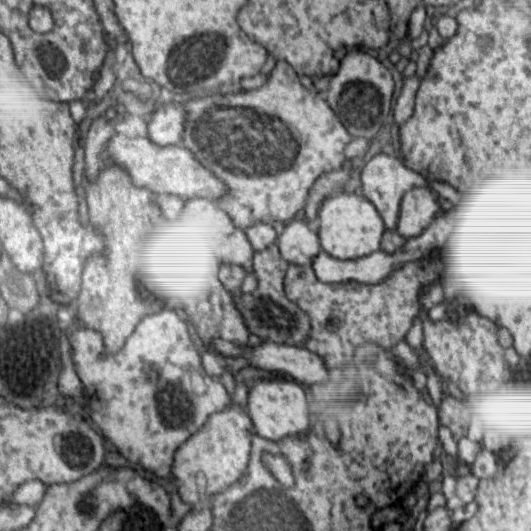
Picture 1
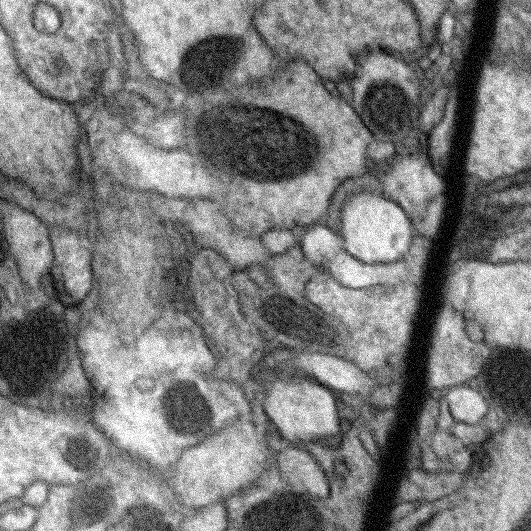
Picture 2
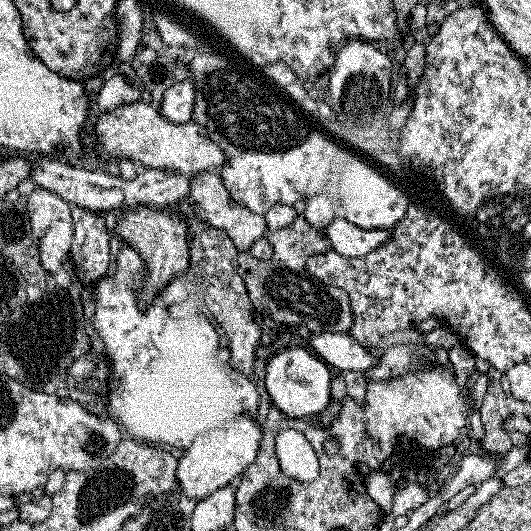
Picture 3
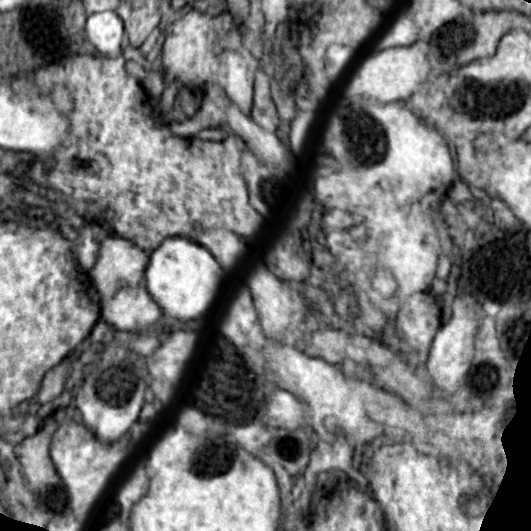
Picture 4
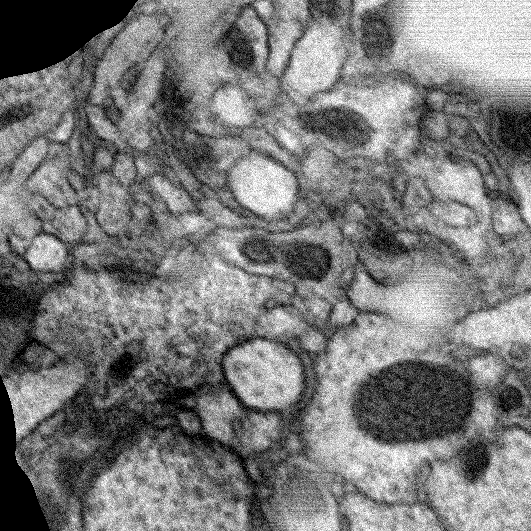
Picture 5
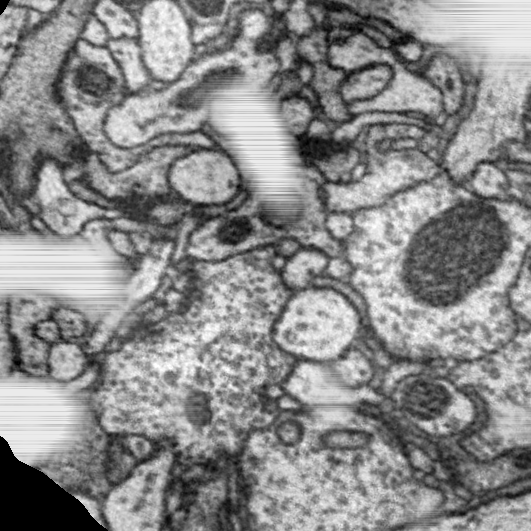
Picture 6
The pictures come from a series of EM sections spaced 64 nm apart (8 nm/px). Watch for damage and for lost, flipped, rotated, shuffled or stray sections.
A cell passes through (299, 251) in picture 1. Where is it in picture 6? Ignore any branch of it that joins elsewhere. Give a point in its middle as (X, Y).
(338, 268)

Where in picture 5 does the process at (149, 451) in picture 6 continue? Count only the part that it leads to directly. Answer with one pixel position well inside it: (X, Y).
(35, 353)

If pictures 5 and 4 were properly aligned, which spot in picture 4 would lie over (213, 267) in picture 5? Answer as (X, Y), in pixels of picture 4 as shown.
(223, 168)

